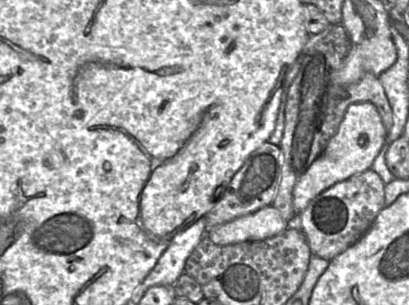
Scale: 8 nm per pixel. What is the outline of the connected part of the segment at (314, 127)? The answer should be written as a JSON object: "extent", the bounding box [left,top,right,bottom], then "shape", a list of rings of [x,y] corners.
{"extent":[272,25,393,223],"shape":[[[333,25],[329,34],[304,56],[299,72],[288,90],[285,127],[280,144],[280,181],[272,203],[287,223],[296,215],[293,208],[295,184],[335,135],[349,105],[371,102],[376,106],[387,133],[393,126],[393,110],[376,75],[366,73],[358,82],[344,86],[332,82],[332,74],[340,67],[350,47],[350,38],[343,25]]]}

